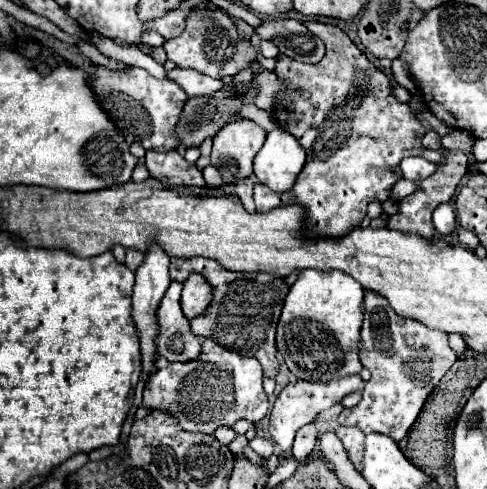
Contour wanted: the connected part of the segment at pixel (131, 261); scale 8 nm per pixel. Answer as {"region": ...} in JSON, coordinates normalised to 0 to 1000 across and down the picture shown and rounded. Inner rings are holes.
{"region":[[[259,509],[259,546],[263,546],[263,550],[279,554],[279,550],[283,550],[283,542],[292,538],[292,530],[296,530],[296,517],[292,517],[292,513]]]}

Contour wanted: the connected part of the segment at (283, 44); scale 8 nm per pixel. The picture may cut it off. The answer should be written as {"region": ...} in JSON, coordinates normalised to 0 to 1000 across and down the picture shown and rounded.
{"region":[[[575,39],[575,43],[542,43],[534,55],[530,55],[530,72],[538,80],[559,80],[571,96],[575,96],[575,108],[591,112],[595,121],[604,125],[616,125],[616,129],[653,129],[661,117],[665,117],[665,88],[657,76],[641,72],[624,47],[616,43],[604,43],[604,39]]]}

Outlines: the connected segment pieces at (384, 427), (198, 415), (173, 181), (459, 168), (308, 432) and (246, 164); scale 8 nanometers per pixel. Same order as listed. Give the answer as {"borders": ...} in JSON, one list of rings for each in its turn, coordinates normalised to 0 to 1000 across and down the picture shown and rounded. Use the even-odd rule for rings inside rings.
{"borders":[[[[747,595],[743,697],[752,722],[739,722],[739,738],[760,755],[764,771],[747,791],[743,820],[719,836],[702,836],[694,865],[735,873],[743,885],[784,885],[817,906],[854,861],[895,783],[932,746],[936,722],[924,714],[912,677],[871,669],[854,652],[821,648],[813,636],[793,632],[793,624],[793,611],[776,599]]],[[[423,693],[407,734],[386,742],[345,742],[345,751],[308,767],[296,791],[292,832],[353,845],[378,881],[423,890],[439,890],[456,869],[476,873],[489,857],[530,865],[550,845],[550,812],[538,791],[538,751],[530,734],[489,726],[444,706],[435,693]]],[[[300,309],[300,342],[308,362],[324,366],[329,374],[353,378],[423,378],[415,354],[402,337],[382,333],[382,325],[366,309]]],[[[912,301],[903,305],[903,313],[908,313],[908,333],[895,342],[895,354],[883,358],[879,366],[862,370],[854,391],[817,415],[817,436],[797,444],[797,460],[793,460],[797,468],[821,472],[821,476],[854,476],[854,481],[862,481],[867,489],[875,489],[883,497],[891,493],[895,472],[891,472],[891,460],[887,460],[887,436],[891,436],[891,427],[899,419],[924,411],[924,403],[932,399],[945,366],[961,350],[961,321],[957,321],[957,313],[949,313],[949,309],[920,309]]],[[[632,865],[624,869],[612,885],[608,885],[608,898],[604,898],[604,914],[600,914],[600,935],[624,951],[641,922],[645,922],[645,910],[649,910],[649,894],[653,894],[653,877],[645,865]]],[[[480,243],[476,252],[468,252],[468,260],[452,264],[435,297],[435,337],[452,350],[460,374],[480,374],[489,366],[505,366],[517,358],[517,329],[542,297],[542,284],[546,268],[513,243]]]]}

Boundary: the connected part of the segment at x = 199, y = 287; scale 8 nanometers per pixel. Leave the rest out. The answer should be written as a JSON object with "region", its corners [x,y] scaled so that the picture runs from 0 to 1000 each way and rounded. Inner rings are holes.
{"region":[[[390,562],[374,591],[374,636],[382,652],[407,648],[435,616],[435,587],[415,562]]]}

